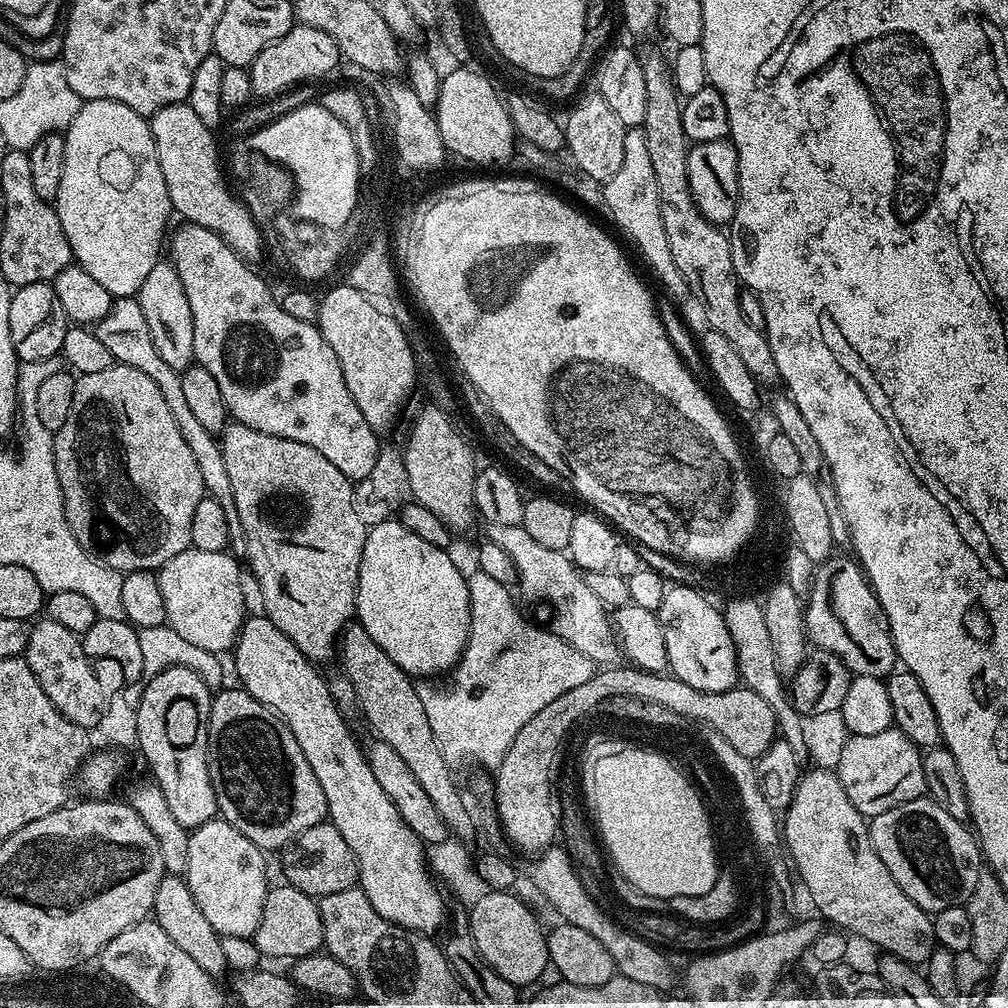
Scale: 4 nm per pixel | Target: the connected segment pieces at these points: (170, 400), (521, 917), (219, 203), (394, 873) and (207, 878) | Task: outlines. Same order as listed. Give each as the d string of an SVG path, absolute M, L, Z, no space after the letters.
M121 296L113 299L112 309L94 326L95 334L102 338L106 350L110 350L113 361L126 366L134 366L162 390L162 398L166 398L166 406L170 406L170 414L174 414L174 422L178 422L178 431L186 446L194 453L194 459L198 462L198 470L202 474L204 491L211 499L222 506L226 513L226 526L228 527L228 543L231 551L236 554L246 553L246 534L242 530L242 518L238 518L238 506L234 506L234 489L230 486L230 477L226 471L226 458L220 449L220 441L210 431L205 430L198 423L197 416L190 411L190 401L182 390L182 378L180 373L174 370L174 366L167 364L154 350L154 338L150 338L150 330L146 326L146 314L142 314L142 306L139 299L130 296Z
M488 890L484 897L470 908L472 928L470 935L482 958L506 982L523 986L532 984L544 971L549 971L548 942L545 929L540 929L536 916L511 891Z
M187 102L171 104L158 110L150 118L152 137L156 143L158 166L162 166L162 178L166 178L166 190L170 194L173 213L189 224L197 224L206 230L216 232L236 251L245 262L256 262L260 251L266 248L256 219L239 199L235 191L228 189L220 173L220 160L216 157L216 140L213 129L207 128L194 114Z
M263 614L249 615L245 619L234 645L235 652L239 687L277 712L294 738L298 738L298 746L302 746L302 754L306 754L306 762L310 762L310 770L314 770L314 778L318 778L318 786L322 786L322 794L326 794L328 820L336 827L338 834L346 838L346 846L350 846L356 864L360 867L358 884L364 889L366 898L370 898L370 906L374 906L379 916L399 928L421 934L436 934L444 924L444 896L436 889L437 881L426 863L425 845L414 834L414 830L406 826L394 802L386 798L386 790L378 786L378 778L374 778L370 770L365 749L348 729L327 682L316 669L319 667L306 659L302 650L298 650L298 646L294 646L294 642L290 642L290 638L286 638L286 634L282 634L282 630L278 630L278 626L274 626L274 622L270 622Z
M217 818L206 822L202 826L191 829L188 833L190 850L186 852L186 870L184 879L190 886L190 894L194 894L194 902L202 909L202 915L208 919L210 926L219 936L247 936L255 937L258 922L262 916L262 906L270 887L268 868L264 865L265 853L246 834L234 830L230 822Z

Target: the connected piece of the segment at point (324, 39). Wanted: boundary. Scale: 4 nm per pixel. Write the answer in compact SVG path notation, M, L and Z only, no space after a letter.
M297 23L282 38L278 38L248 68L250 82L252 83L252 94L256 98L267 98L279 96L292 90L295 84L303 80L316 80L327 72L336 68L336 63L341 63L342 57L334 38L326 34L326 30L314 30L314 26L306 26Z

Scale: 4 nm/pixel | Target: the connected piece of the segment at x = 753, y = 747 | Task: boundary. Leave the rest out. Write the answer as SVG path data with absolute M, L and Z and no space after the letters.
M679 680L676 684L664 684L664 688L660 688L660 704L689 721L701 720L709 724L720 740L730 742L730 746L734 746L734 750L747 760L755 761L778 736L775 710L757 692L743 686L725 692L699 692Z

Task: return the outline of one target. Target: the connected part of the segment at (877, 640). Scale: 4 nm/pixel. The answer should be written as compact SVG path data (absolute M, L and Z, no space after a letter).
M833 554L815 569L804 604L804 631L817 649L832 652L853 676L887 677L897 667L890 626L864 569L851 555Z

